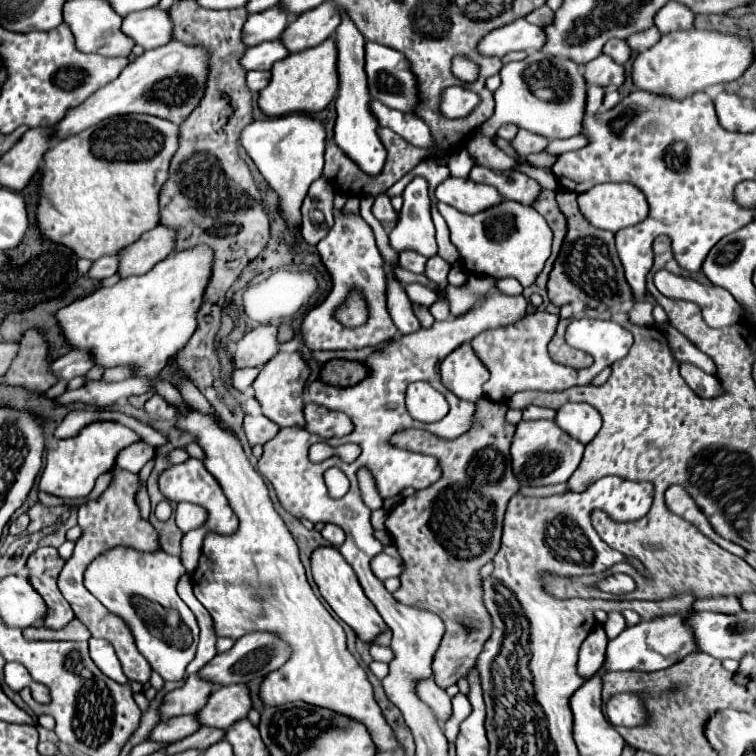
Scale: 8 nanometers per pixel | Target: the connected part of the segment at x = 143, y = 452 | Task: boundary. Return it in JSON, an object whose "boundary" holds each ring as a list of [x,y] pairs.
{"boundary":[[[134,442],[130,444],[128,448],[124,448],[118,458],[116,458],[116,464],[124,470],[130,470],[130,472],[140,472],[144,468],[144,464],[152,458],[158,456],[154,447],[144,442]]]}

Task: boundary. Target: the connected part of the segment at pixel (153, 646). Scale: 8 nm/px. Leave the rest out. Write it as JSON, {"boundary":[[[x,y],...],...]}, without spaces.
{"boundary":[[[130,546],[110,548],[96,556],[84,572],[86,590],[112,614],[124,618],[138,652],[164,680],[182,680],[198,646],[198,620],[176,592],[176,582],[184,572],[178,556],[164,554],[162,550],[132,550]]]}

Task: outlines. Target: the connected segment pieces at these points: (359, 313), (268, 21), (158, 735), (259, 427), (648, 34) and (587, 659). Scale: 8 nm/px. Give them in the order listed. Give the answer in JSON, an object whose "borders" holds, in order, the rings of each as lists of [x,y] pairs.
{"borders":[[[[356,288],[348,292],[344,302],[338,306],[334,318],[348,328],[354,328],[363,325],[367,321],[368,309],[364,294]]],[[[274,6],[260,14],[250,14],[242,26],[244,46],[252,48],[252,46],[258,46],[268,40],[278,40],[282,30],[286,28],[288,20],[290,20],[290,16],[284,10],[280,10],[280,6]]],[[[192,714],[190,716],[176,716],[176,718],[162,720],[158,726],[154,726],[148,740],[172,744],[176,740],[186,738],[188,734],[194,734],[196,728],[200,728],[200,724],[196,722],[196,716],[192,716]]],[[[246,416],[244,418],[244,432],[248,436],[248,442],[254,444],[264,444],[270,438],[276,436],[276,432],[280,430],[280,426],[276,426],[270,418],[266,416]]],[[[648,28],[648,30],[644,30],[644,32],[632,34],[632,36],[626,40],[626,44],[628,44],[634,52],[644,52],[644,50],[648,50],[650,46],[654,46],[658,40],[660,40],[660,32],[658,32],[656,28]]],[[[600,624],[594,626],[592,632],[586,636],[586,640],[580,646],[580,658],[577,662],[578,674],[584,680],[590,680],[602,666],[606,644],[608,644],[608,638],[606,638],[602,626]]]]}

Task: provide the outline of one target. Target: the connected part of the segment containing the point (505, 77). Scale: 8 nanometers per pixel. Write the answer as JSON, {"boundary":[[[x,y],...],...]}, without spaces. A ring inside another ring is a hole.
{"boundary":[[[536,52],[536,54],[528,56],[528,58],[524,58],[522,62],[508,62],[506,66],[502,66],[502,70],[500,70],[502,84],[494,92],[496,112],[494,112],[494,116],[484,126],[480,126],[480,132],[484,136],[494,136],[496,130],[500,126],[504,126],[504,124],[514,124],[518,128],[524,128],[524,130],[536,132],[540,136],[546,136],[548,140],[554,140],[554,138],[570,138],[570,136],[580,134],[580,126],[582,126],[582,120],[584,120],[584,98],[586,98],[586,82],[582,78],[582,68],[580,66],[576,66],[570,60],[560,60],[558,58],[558,70],[564,70],[570,90],[568,90],[568,94],[564,98],[558,98],[558,100],[552,100],[552,102],[546,102],[546,100],[536,98],[530,92],[528,84],[524,82],[524,70],[530,64],[536,64],[536,62],[546,60],[546,58],[550,58],[550,56],[546,56],[542,52]]]}

